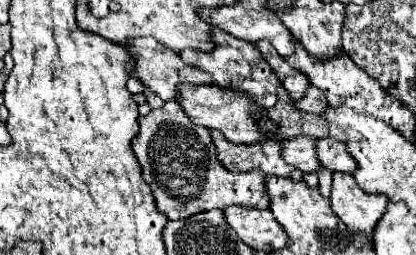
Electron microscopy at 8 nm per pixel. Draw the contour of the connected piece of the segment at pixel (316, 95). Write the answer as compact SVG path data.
M310 86L306 96L300 102L296 102L296 106L300 106L300 110L310 114L324 114L324 110L328 108L328 100L324 98L322 90L316 90L314 86Z

